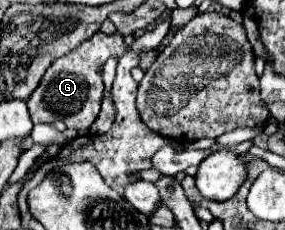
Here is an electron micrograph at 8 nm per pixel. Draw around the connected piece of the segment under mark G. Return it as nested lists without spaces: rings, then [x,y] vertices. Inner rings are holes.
[[[97,31],[97,35],[93,35],[93,39],[87,39],[85,43],[81,43],[81,47],[77,47],[77,51],[71,51],[69,55],[55,59],[55,63],[53,63],[53,67],[49,67],[45,79],[41,79],[41,87],[37,87],[37,91],[27,101],[33,123],[53,123],[53,121],[61,119],[69,129],[87,131],[101,111],[103,79],[97,69],[111,55],[121,57],[123,53],[127,53],[127,45],[123,43],[123,35],[119,31],[115,31],[113,35],[105,35],[103,31]]]

